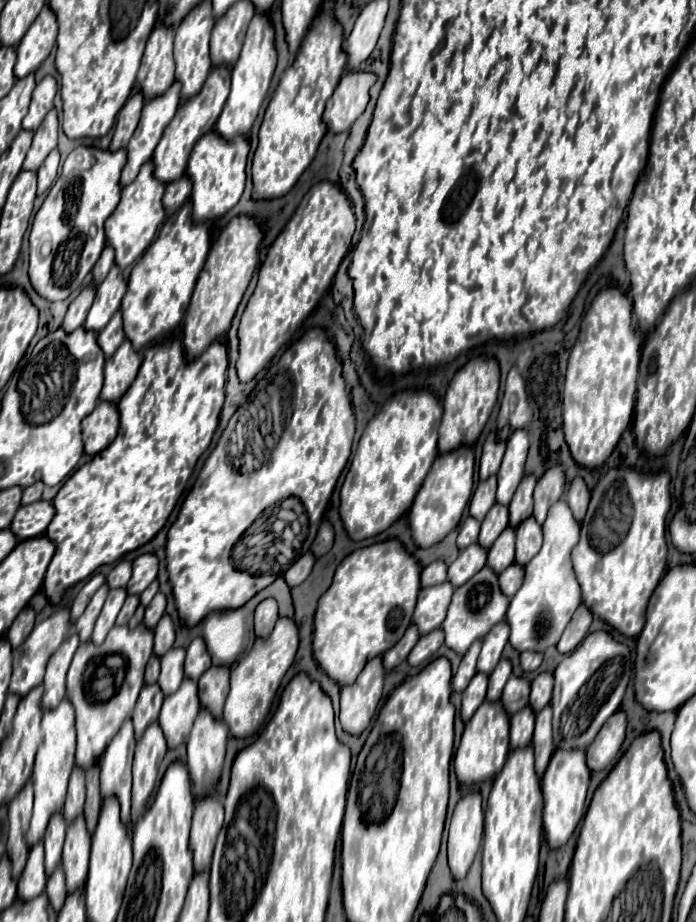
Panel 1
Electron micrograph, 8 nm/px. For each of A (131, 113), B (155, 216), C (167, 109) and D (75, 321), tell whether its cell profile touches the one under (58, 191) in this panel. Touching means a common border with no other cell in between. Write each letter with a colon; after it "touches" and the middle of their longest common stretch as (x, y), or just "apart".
A: touches (117, 150)
B: touches (109, 216)
C: touches (122, 168)
D: touches (80, 289)

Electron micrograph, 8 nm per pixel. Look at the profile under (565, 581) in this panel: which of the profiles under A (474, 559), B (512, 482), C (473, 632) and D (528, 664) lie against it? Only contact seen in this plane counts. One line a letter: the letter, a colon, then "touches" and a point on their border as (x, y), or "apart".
A: apart
B: apart
C: touches (507, 609)
D: touches (531, 651)

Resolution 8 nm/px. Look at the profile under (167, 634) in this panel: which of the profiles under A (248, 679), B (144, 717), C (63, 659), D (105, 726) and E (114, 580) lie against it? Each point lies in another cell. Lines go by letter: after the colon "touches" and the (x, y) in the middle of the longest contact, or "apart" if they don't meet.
A: apart
B: apart
C: apart
D: touches (152, 641)
E: apart

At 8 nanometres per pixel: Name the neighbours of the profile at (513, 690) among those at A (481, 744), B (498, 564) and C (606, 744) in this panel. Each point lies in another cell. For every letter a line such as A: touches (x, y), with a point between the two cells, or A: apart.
A: touches (504, 709)
B: apart
C: apart

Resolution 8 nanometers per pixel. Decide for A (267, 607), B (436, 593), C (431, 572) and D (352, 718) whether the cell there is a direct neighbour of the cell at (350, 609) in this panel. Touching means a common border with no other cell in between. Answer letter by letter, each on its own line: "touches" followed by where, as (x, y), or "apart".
A: apart
B: touches (415, 605)
C: touches (420, 577)
D: touches (361, 671)

